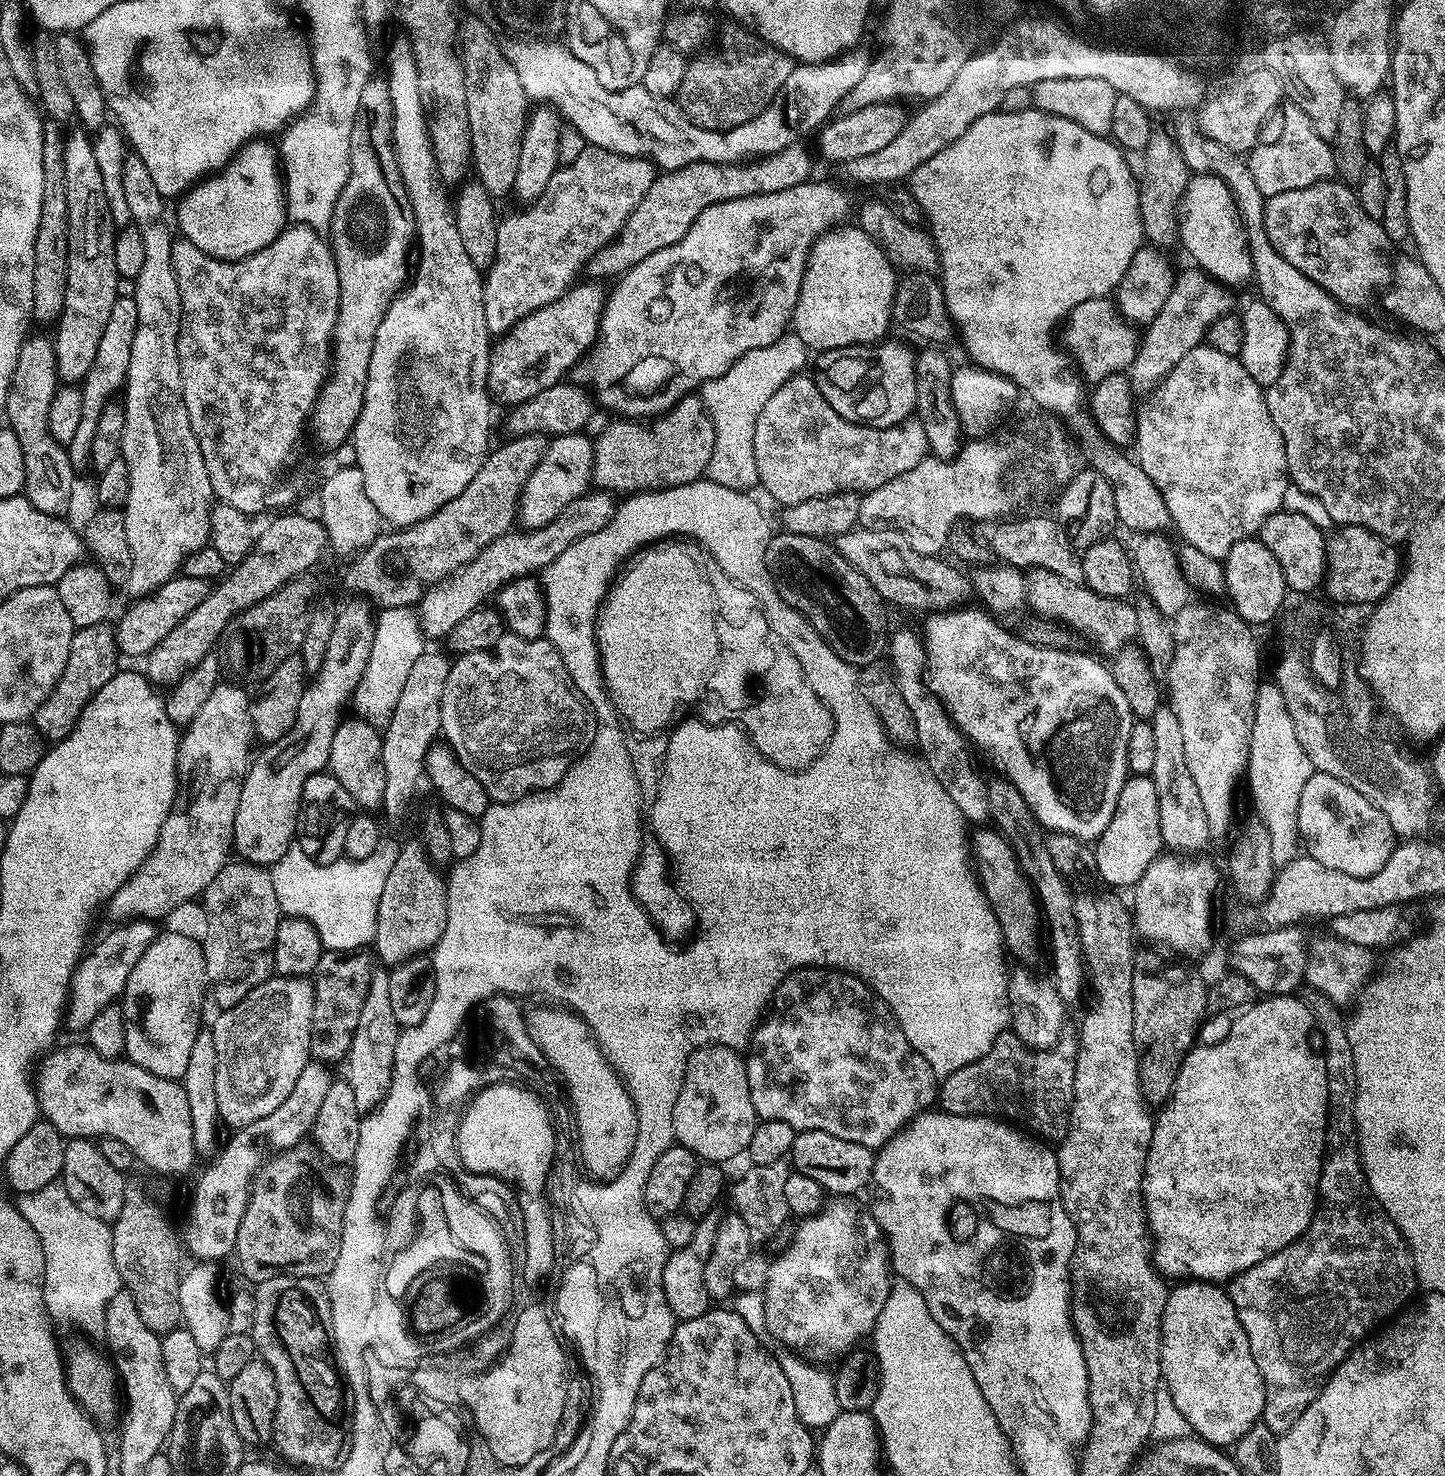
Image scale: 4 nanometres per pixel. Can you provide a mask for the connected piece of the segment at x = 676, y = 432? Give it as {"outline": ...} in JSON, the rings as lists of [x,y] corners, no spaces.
{"outline":[[[699,395],[685,396],[671,410],[647,422],[637,422],[632,418],[616,418],[613,421],[613,424],[608,424],[601,430],[600,437],[595,437],[592,446],[594,450],[592,484],[597,489],[613,494],[655,492],[658,488],[686,486],[707,473],[710,454],[714,454],[714,422],[705,410],[704,401]]]}

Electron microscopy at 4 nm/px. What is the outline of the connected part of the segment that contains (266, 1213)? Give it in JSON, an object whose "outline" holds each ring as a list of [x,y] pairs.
{"outline":[[[301,1142],[269,1156],[252,1177],[246,1214],[242,1214],[242,1226],[238,1226],[234,1260],[240,1263],[241,1274],[251,1282],[275,1276],[327,1277],[334,1270],[334,1262],[338,1262],[349,1187],[349,1173],[341,1165],[325,1160],[311,1143]]]}

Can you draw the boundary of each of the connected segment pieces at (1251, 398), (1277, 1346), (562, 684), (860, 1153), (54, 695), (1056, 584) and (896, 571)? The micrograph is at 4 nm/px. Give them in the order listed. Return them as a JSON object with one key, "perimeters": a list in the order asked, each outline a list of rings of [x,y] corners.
{"perimeters":[[[[1205,342],[1194,350],[1190,350],[1190,354],[1186,354],[1182,362],[1178,362],[1178,366],[1170,370],[1170,374],[1160,379],[1160,383],[1145,395],[1149,396],[1145,400],[1143,397],[1136,414],[1134,456],[1140,468],[1146,470],[1146,478],[1150,478],[1154,486],[1158,486],[1158,494],[1162,494],[1166,502],[1166,510],[1172,519],[1171,527],[1180,531],[1180,536],[1184,539],[1183,543],[1187,547],[1202,550],[1202,554],[1210,554],[1210,558],[1215,560],[1223,561],[1224,556],[1230,554],[1230,546],[1234,546],[1234,542],[1242,542],[1255,537],[1266,522],[1266,518],[1270,518],[1270,514],[1281,511],[1284,507],[1284,495],[1290,486],[1286,446],[1282,442],[1282,434],[1278,434],[1278,426],[1274,426],[1270,418],[1270,410],[1266,406],[1264,394],[1265,389],[1258,382],[1254,382],[1250,374],[1246,374],[1246,366],[1242,366],[1240,359],[1230,354],[1222,354]]],[[[1316,994],[1312,998],[1312,1018],[1319,1039],[1320,1036],[1324,1039],[1322,1055],[1328,1083],[1328,1134],[1320,1170],[1316,1213],[1308,1229],[1293,1244],[1278,1250],[1278,1254],[1270,1254],[1270,1258],[1258,1262],[1258,1266],[1250,1266],[1250,1270],[1235,1276],[1226,1288],[1234,1302],[1238,1322],[1242,1330],[1246,1330],[1250,1354],[1254,1354],[1254,1362],[1258,1362],[1258,1370],[1264,1379],[1262,1423],[1277,1434],[1290,1430],[1290,1426],[1302,1418],[1302,1410],[1306,1410],[1306,1406],[1318,1398],[1328,1377],[1344,1362],[1352,1349],[1369,1335],[1367,1332],[1375,1324],[1383,1325],[1389,1318],[1395,1317],[1409,1303],[1408,1295],[1418,1288],[1408,1242],[1374,1198],[1364,1177],[1364,1167],[1360,1164],[1360,1147],[1356,1144],[1354,1122],[1354,1054],[1345,1013],[1340,1013],[1343,1012],[1341,1005],[1330,1002],[1325,996]]],[[[505,634],[493,648],[466,652],[452,660],[450,678],[446,678],[446,690],[442,690],[440,731],[443,739],[465,762],[471,761],[471,756],[477,756],[486,767],[501,768],[504,772],[532,768],[525,776],[520,772],[512,776],[516,784],[524,780],[529,793],[555,788],[564,773],[570,770],[572,761],[594,742],[596,729],[595,712],[580,689],[574,686],[560,651],[547,638],[527,640]]],[[[806,1130],[796,1133],[790,1164],[795,1171],[818,1182],[825,1193],[836,1198],[848,1198],[856,1194],[852,1192],[860,1192],[871,1185],[876,1158],[873,1149],[858,1146],[858,1142],[834,1138],[834,1134],[826,1134],[826,1130]]],[[[105,622],[75,629],[70,642],[70,658],[66,658],[66,670],[56,684],[56,689],[50,694],[46,702],[36,711],[34,723],[45,741],[59,742],[65,740],[76,729],[78,718],[82,710],[86,710],[88,703],[114,678],[118,671],[116,663],[122,660],[122,653],[116,643],[116,629],[111,623]]],[[[1029,568],[1024,581],[1027,607],[1032,607],[1037,617],[1061,622],[1074,632],[1082,632],[1108,654],[1115,654],[1120,648],[1136,640],[1138,614],[1127,599],[1115,600],[1094,594],[1094,590],[1090,590],[1087,584],[1070,582],[1062,578],[1062,574],[1054,574],[1054,570]]],[[[856,526],[850,532],[842,533],[834,540],[834,546],[846,558],[854,570],[858,570],[878,590],[885,605],[897,604],[912,612],[923,614],[948,612],[969,603],[973,595],[972,582],[955,568],[955,563],[947,564],[940,556],[918,554],[910,546],[906,534],[893,528],[862,528]]]]}

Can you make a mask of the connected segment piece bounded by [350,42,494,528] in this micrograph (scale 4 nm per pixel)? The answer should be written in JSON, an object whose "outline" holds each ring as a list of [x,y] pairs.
{"outline":[[[402,42],[399,46],[392,62],[388,66],[386,73],[386,97],[391,102],[392,113],[392,137],[391,146],[396,147],[396,160],[399,165],[398,171],[412,199],[413,210],[416,214],[416,229],[418,235],[418,252],[420,248],[420,266],[415,267],[415,274],[412,283],[392,301],[391,307],[384,313],[383,319],[378,326],[378,334],[374,338],[374,346],[370,356],[370,366],[368,367],[368,381],[364,387],[364,405],[356,424],[352,427],[350,443],[356,451],[356,467],[360,469],[364,476],[364,488],[371,502],[378,510],[383,521],[388,521],[393,527],[401,528],[418,524],[420,521],[432,516],[442,506],[452,501],[466,490],[471,479],[478,470],[481,469],[482,462],[487,458],[490,451],[488,439],[492,436],[492,408],[494,401],[488,391],[488,357],[490,355],[490,333],[486,326],[486,310],[484,309],[484,282],[485,277],[482,272],[475,268],[470,262],[466,249],[462,246],[462,237],[456,225],[456,214],[453,203],[448,202],[444,194],[442,181],[436,174],[436,159],[432,143],[428,137],[428,117],[424,115],[422,106],[422,94],[418,94],[418,70],[412,57],[412,49],[407,43]]]}

